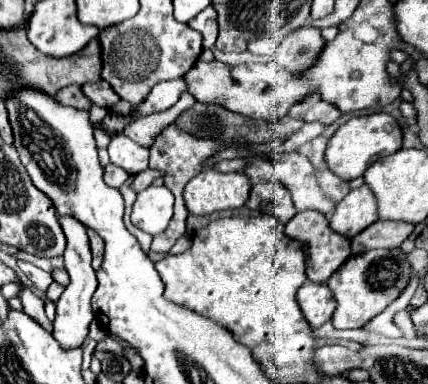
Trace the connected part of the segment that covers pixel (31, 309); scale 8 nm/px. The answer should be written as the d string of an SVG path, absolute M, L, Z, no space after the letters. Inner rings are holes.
M23 288L21 294L19 294L19 298L21 298L21 302L23 302L23 310L25 310L25 314L27 314L29 318L33 318L41 328L45 328L47 332L51 332L53 328L51 328L49 318L45 316L43 300L41 300L39 296L35 296L35 294L31 292L31 288Z

